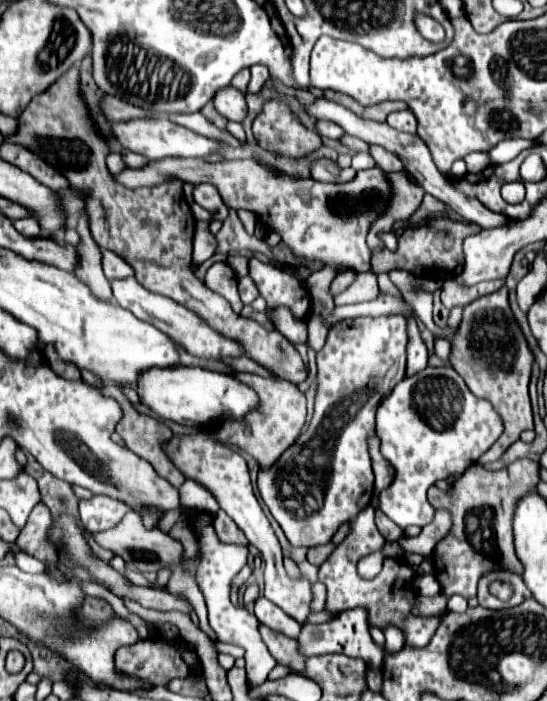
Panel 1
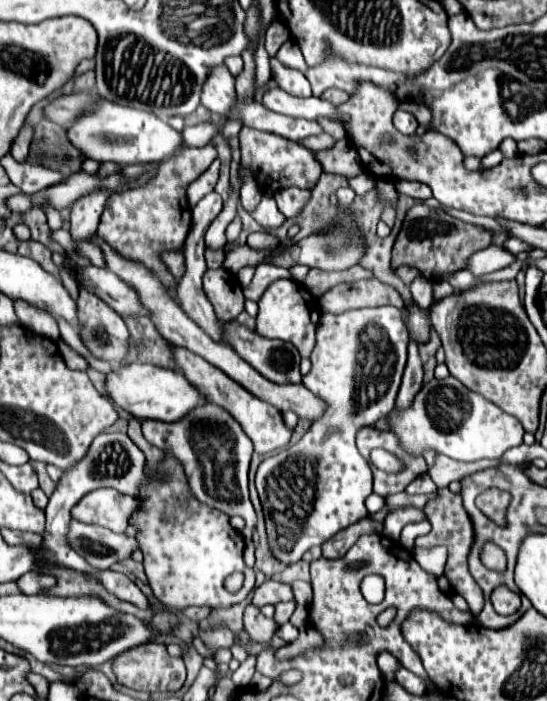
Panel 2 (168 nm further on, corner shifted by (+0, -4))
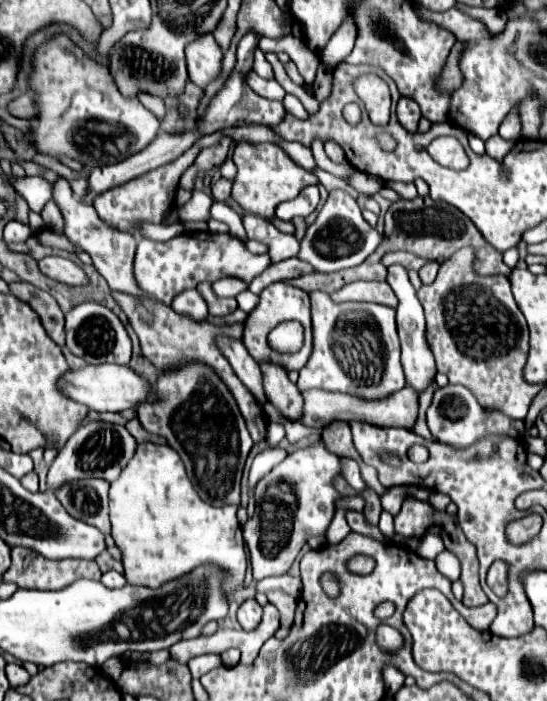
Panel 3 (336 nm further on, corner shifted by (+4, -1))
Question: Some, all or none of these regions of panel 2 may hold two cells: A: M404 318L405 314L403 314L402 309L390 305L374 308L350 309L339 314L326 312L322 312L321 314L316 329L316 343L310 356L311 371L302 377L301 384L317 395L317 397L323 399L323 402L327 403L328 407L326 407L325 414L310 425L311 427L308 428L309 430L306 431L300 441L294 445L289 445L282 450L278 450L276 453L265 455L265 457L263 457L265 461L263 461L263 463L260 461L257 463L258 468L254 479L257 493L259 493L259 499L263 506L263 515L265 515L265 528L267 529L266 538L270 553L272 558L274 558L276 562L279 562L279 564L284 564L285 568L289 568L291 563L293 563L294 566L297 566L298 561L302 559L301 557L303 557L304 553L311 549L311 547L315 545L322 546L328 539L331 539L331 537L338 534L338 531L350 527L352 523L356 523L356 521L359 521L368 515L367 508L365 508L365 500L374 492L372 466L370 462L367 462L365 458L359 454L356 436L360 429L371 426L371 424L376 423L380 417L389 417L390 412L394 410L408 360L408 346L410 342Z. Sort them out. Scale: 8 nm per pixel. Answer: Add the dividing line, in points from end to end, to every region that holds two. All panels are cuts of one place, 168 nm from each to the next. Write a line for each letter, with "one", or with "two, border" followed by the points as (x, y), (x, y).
A: one

